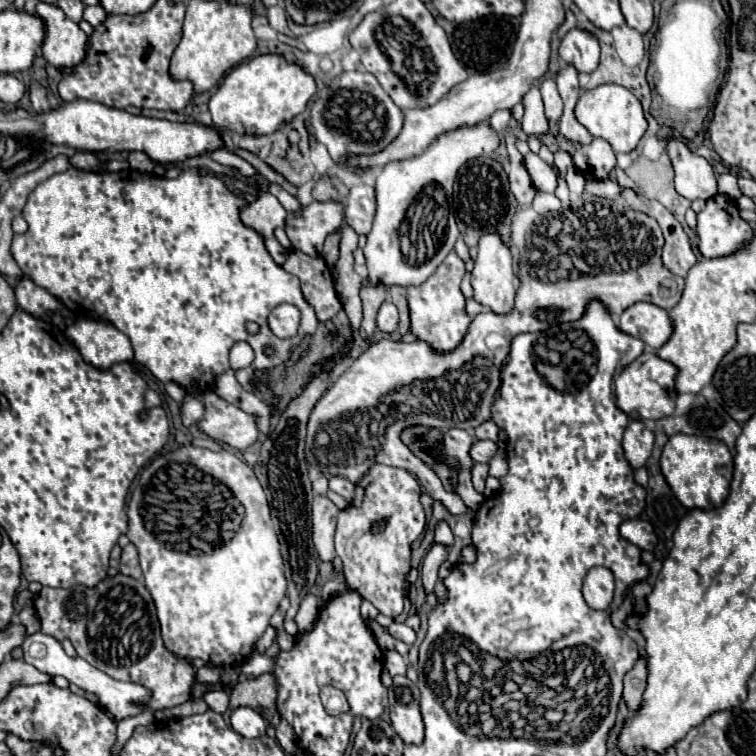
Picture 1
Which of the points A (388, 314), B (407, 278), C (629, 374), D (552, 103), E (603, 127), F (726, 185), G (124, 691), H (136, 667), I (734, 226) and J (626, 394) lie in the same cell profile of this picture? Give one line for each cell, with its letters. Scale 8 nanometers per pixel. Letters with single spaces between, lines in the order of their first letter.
A
B
C J
D
E
F
G
H
I

